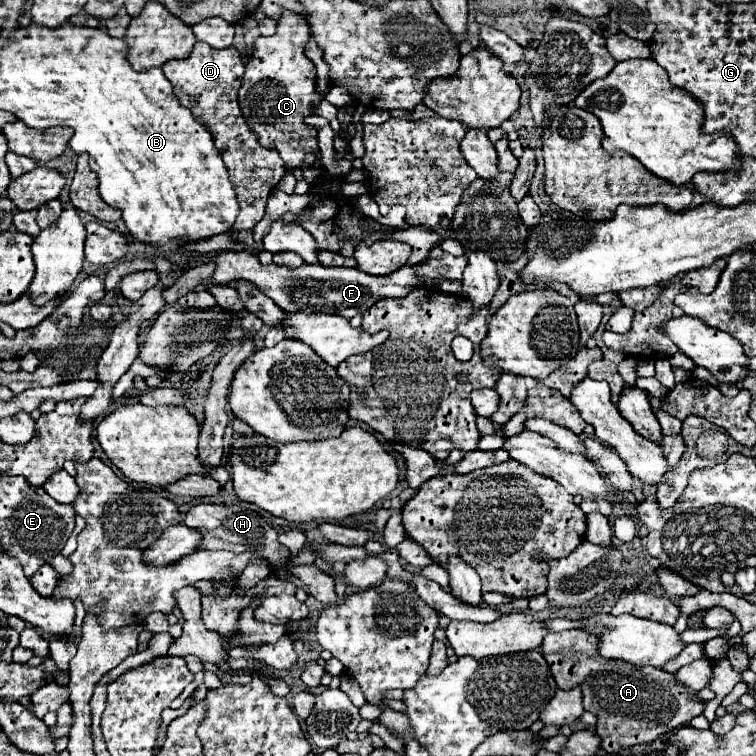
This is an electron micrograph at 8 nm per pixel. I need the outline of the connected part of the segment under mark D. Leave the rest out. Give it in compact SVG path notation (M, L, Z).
M197 42L187 58L165 62L161 68L173 86L173 94L179 98L183 106L191 110L191 114L199 124L207 126L207 130L213 134L215 146L223 156L223 162L229 170L229 178L235 186L241 208L235 226L231 230L239 232L253 228L263 218L267 198L273 192L273 188L279 184L285 166L277 150L263 148L257 142L257 136L251 134L251 130L247 128L241 116L241 108L237 102L237 90L241 86L241 78L245 72L241 54L237 52L235 46L229 46L225 50L215 50L205 42Z

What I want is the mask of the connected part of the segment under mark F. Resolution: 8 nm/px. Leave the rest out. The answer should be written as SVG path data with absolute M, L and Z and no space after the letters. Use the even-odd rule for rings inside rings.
M221 252L217 258L217 270L209 282L203 282L197 288L205 288L209 284L231 284L233 280L253 282L263 294L267 294L281 310L285 312L327 312L341 314L343 318L353 318L355 314L363 314L377 300L384 298L404 298L421 282L421 276L427 278L451 278L461 280L463 270L467 266L465 256L443 254L439 260L427 260L419 264L419 268L403 266L387 276L375 276L361 272L357 268L327 268L321 264L303 264L297 270L277 266L277 264L261 264L257 254L253 252Z

